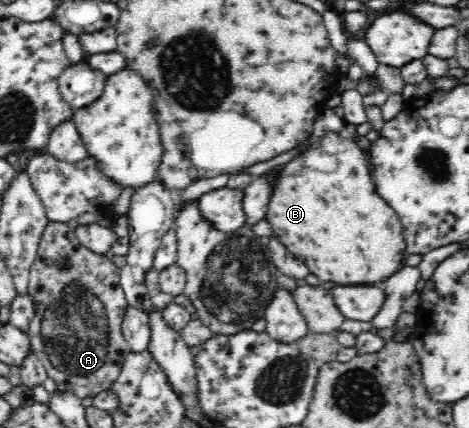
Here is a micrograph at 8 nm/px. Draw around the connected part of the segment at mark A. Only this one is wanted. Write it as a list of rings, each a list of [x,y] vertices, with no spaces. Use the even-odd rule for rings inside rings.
[[[49,221],[29,271],[28,296],[35,305],[35,316],[27,332],[31,349],[41,361],[48,378],[56,384],[56,392],[69,392],[79,399],[93,399],[110,389],[121,374],[124,359],[130,354],[122,335],[122,323],[129,307],[120,283],[120,268],[108,256],[82,245],[66,223]]]

